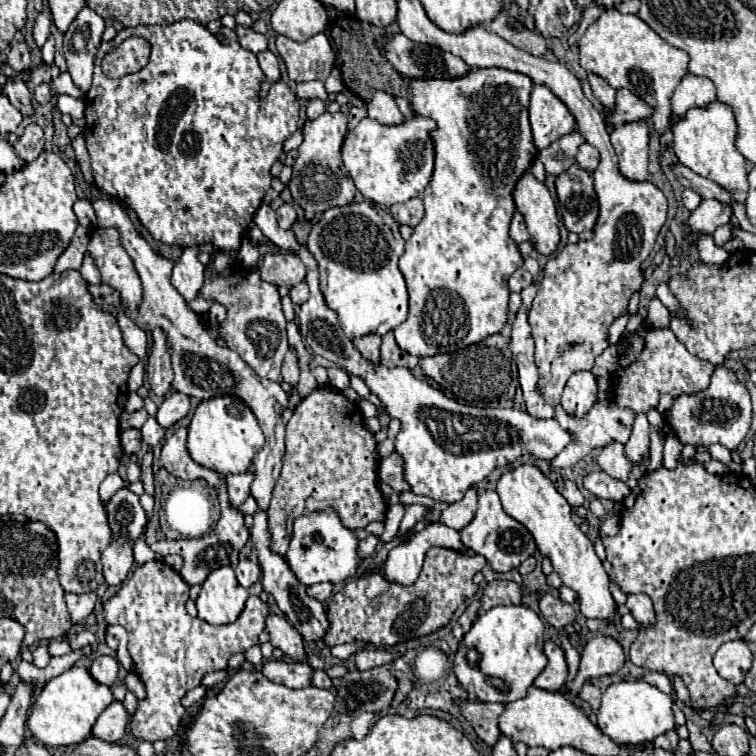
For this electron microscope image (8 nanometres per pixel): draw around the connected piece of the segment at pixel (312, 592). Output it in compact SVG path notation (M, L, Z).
M329 582L315 584L315 586L309 586L309 588L307 588L307 594L309 594L311 598L317 598L319 602L325 602L325 600L331 596L331 592L333 592L333 584L329 584Z

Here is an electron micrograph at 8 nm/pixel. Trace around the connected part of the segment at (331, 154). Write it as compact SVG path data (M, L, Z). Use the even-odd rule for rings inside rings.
M343 112L337 114L321 114L313 122L305 122L303 126L303 144L299 146L297 160L293 164L293 178L287 184L293 200L303 208L305 218L315 220L327 208L351 204L357 188L347 172L343 172L341 164L341 144L347 134L347 116ZM323 200L323 202L321 202Z

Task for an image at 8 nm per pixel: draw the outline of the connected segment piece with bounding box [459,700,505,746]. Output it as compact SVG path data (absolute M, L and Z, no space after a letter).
M461 700L459 702L463 716L471 722L477 736L493 746L501 738L501 730L497 726L497 718L501 710L505 710L503 704L483 704L479 700Z

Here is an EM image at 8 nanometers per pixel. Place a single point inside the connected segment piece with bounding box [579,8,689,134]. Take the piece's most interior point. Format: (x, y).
(621, 48)

